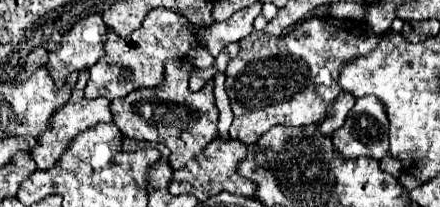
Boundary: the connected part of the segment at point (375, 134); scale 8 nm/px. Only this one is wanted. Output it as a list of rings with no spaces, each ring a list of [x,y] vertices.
[[[373,95],[361,97],[347,113],[343,127],[333,135],[333,145],[347,159],[371,157],[379,161],[389,147],[387,127],[389,121],[379,99]]]

